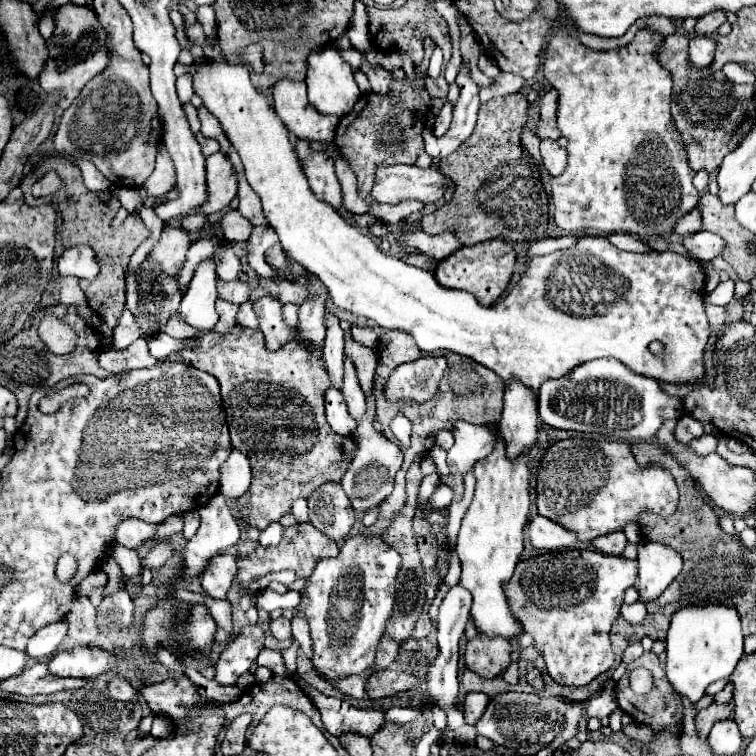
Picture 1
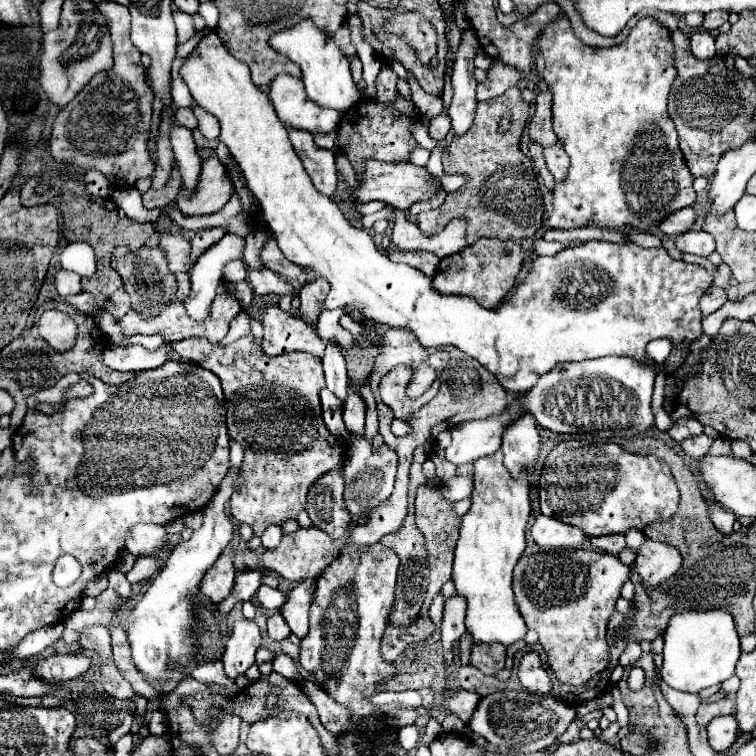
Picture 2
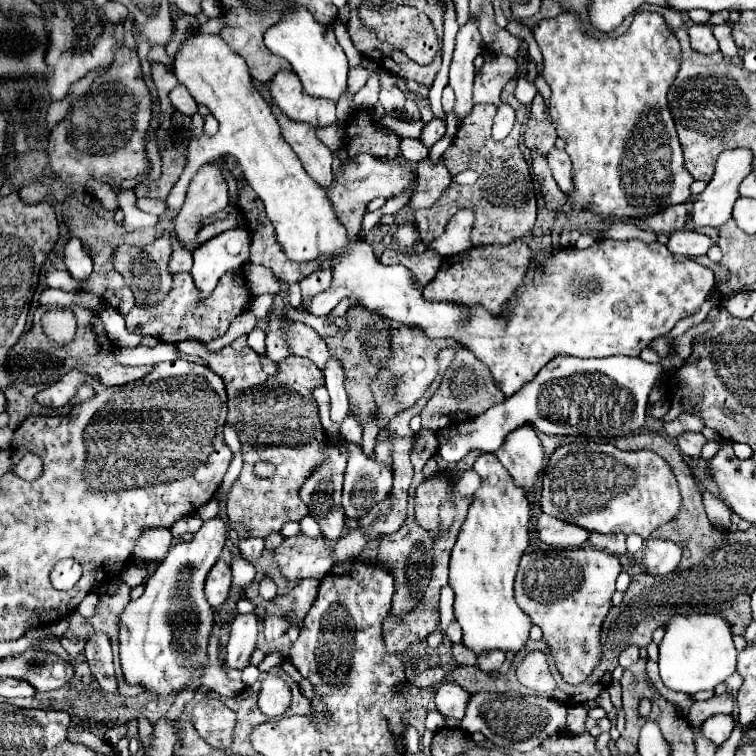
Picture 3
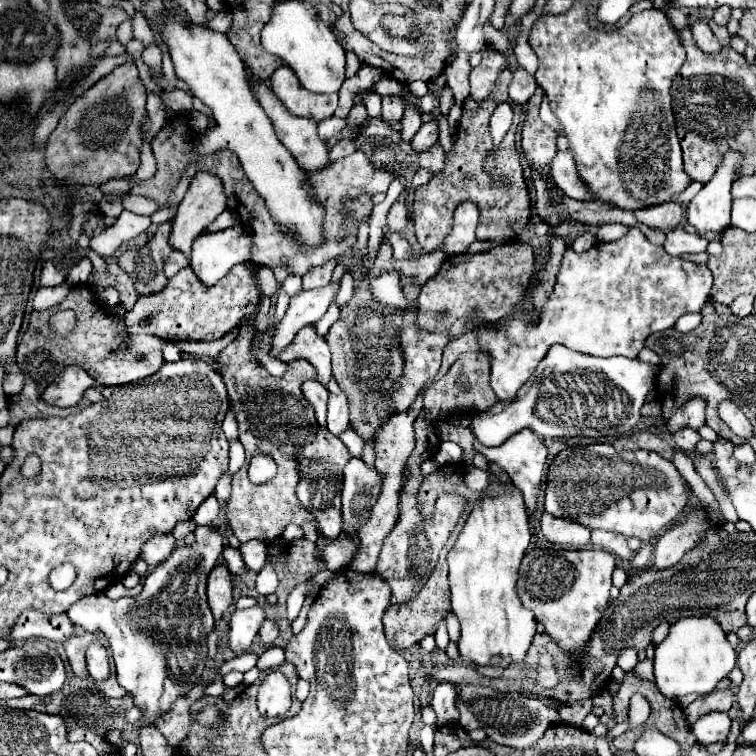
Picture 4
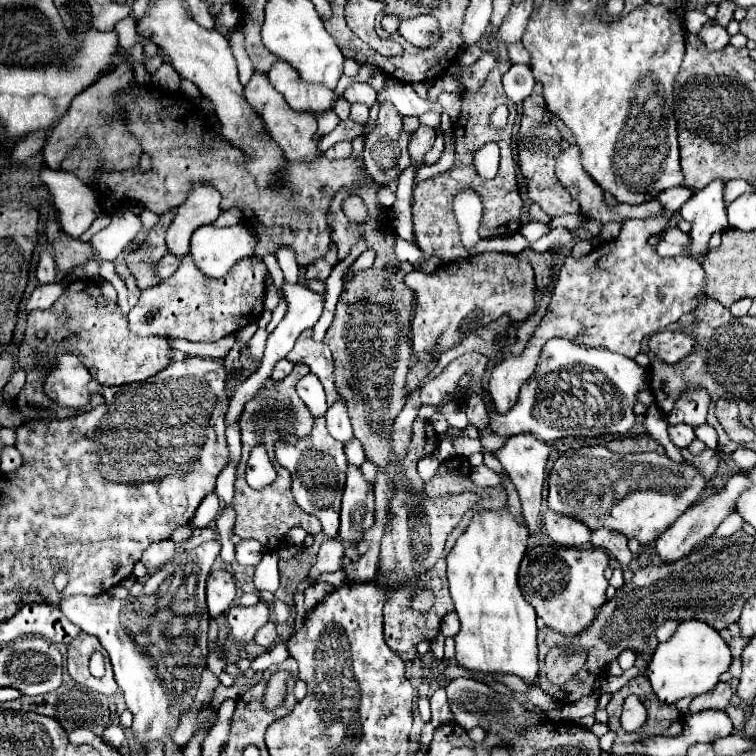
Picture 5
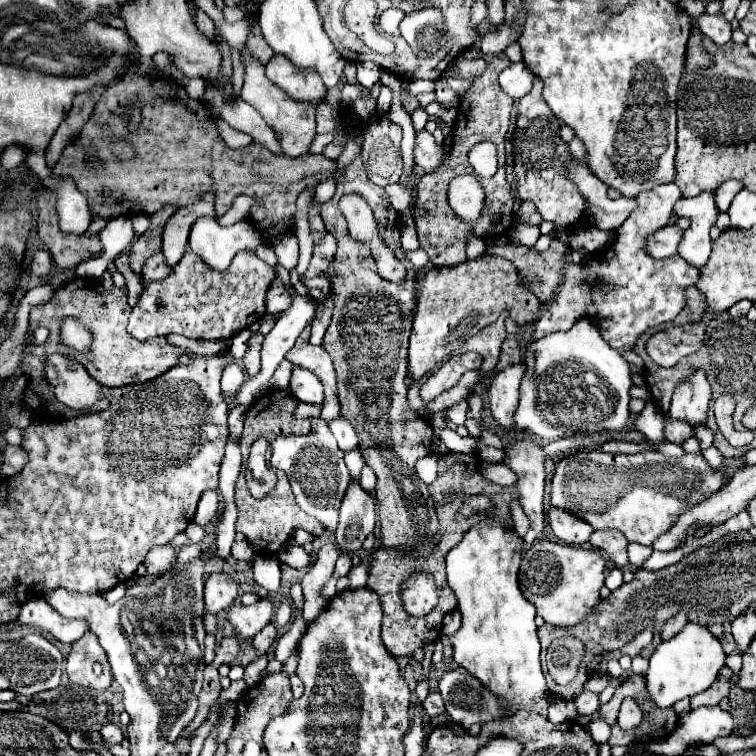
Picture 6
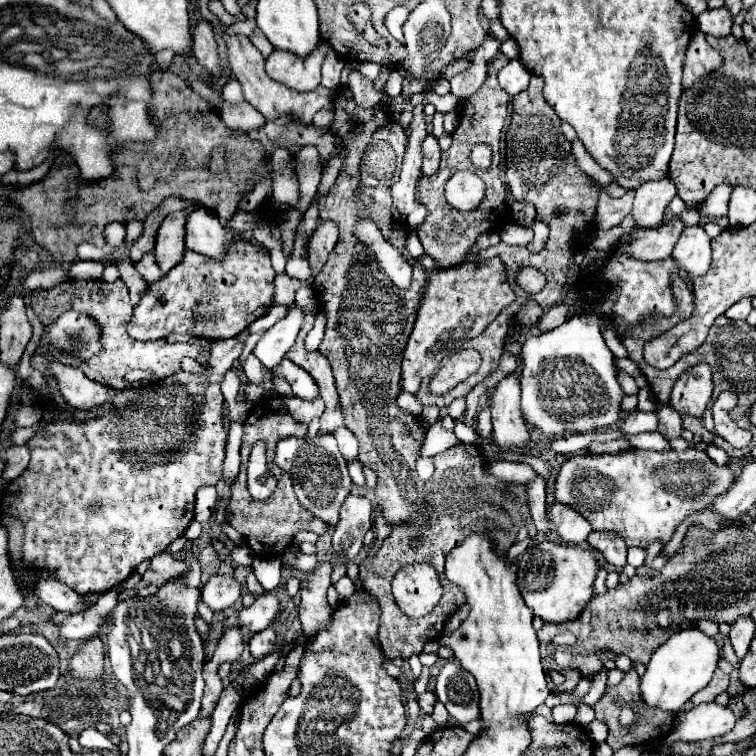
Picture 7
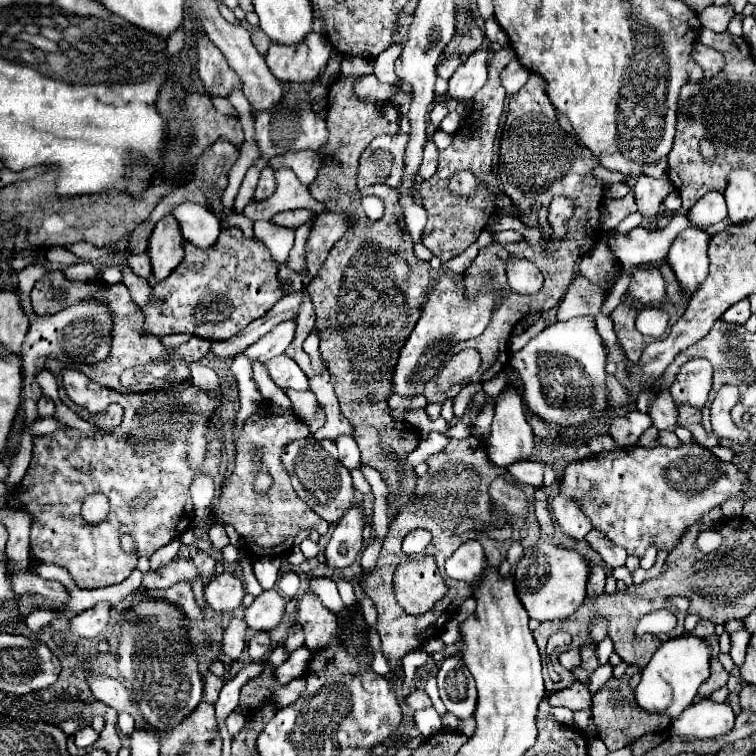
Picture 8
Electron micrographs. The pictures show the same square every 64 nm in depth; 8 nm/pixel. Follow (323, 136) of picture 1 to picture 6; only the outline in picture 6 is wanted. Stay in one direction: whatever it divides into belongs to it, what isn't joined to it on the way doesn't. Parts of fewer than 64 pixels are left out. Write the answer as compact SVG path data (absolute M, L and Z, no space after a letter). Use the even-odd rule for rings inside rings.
M274 54L270 58L266 64L266 76L300 102L318 102L326 96L324 84L316 72L292 64L282 54ZM361 62L357 63L359 66L358 79L359 83L367 88L372 88L372 86L380 80L383 69L380 66L372 64L372 62Z

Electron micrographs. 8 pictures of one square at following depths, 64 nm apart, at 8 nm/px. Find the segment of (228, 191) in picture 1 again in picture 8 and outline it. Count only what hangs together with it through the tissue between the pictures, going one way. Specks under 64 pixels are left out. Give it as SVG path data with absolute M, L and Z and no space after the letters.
M164 216L148 242L148 256L152 264L152 278L150 284L156 286L164 278L172 274L172 270L180 264L184 258L184 248L182 248L182 232L180 226L176 224L174 216Z

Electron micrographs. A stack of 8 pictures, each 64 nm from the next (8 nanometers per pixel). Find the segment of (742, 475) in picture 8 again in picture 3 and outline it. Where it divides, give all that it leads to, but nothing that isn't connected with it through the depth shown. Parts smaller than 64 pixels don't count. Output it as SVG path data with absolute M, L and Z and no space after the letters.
M572 442L560 446L548 458L548 466L544 470L542 512L554 518L562 518L564 522L578 524L588 532L638 534L642 536L642 540L648 540L658 526L670 522L678 514L680 504L682 496L670 464L662 456L656 456L656 452L652 450L624 452L618 450L614 444L604 442Z

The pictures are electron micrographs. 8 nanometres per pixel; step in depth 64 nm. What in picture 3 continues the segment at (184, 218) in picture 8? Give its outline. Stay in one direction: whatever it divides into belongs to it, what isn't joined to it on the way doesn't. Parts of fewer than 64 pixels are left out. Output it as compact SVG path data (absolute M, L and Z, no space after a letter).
M246 228L226 230L192 250L192 278L202 296L210 296L220 276L250 262L250 232Z

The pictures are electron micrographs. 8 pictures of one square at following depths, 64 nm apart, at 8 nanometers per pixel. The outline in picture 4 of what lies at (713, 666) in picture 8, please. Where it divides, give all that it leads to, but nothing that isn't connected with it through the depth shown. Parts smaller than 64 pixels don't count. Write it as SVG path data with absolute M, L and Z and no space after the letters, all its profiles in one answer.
M726 688L726 690L712 690L704 698L694 700L684 710L684 714L686 714L688 724L694 724L706 712L728 712L732 708L732 704L734 704L734 692L730 688Z

